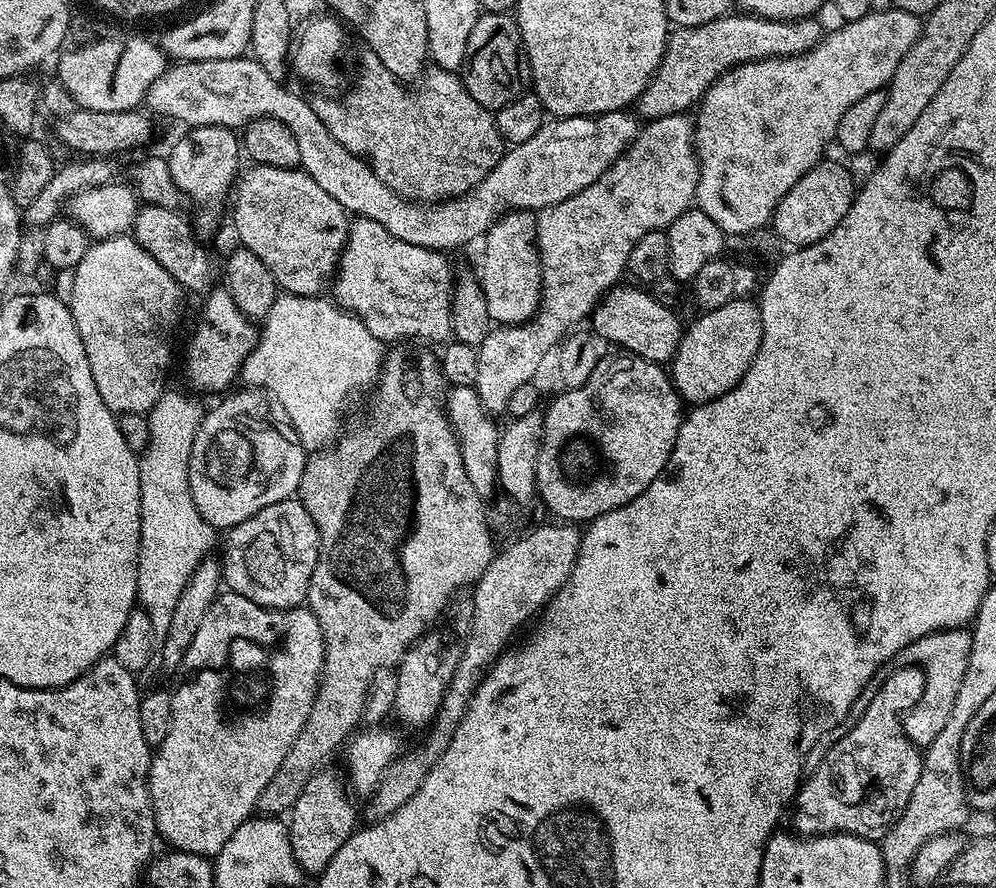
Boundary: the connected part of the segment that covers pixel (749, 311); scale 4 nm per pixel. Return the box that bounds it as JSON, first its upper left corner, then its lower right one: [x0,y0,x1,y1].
[670,299,762,404]

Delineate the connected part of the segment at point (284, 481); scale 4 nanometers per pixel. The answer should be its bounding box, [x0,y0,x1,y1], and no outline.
[188,391,306,530]

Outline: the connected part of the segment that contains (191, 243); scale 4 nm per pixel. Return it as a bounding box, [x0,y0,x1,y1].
[130,204,218,294]

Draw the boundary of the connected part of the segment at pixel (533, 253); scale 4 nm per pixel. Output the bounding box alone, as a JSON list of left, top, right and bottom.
[478,212,542,325]

